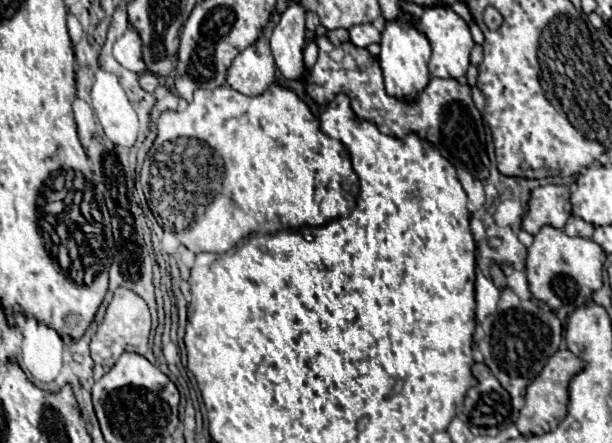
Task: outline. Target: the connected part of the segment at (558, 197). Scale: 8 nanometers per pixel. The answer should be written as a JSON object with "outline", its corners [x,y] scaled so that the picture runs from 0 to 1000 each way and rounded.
{"outline":[[[879,420],[866,438],[866,460],[853,497],[853,515],[863,528],[876,528],[892,506],[918,519],[931,483],[931,429],[925,420]]]}

